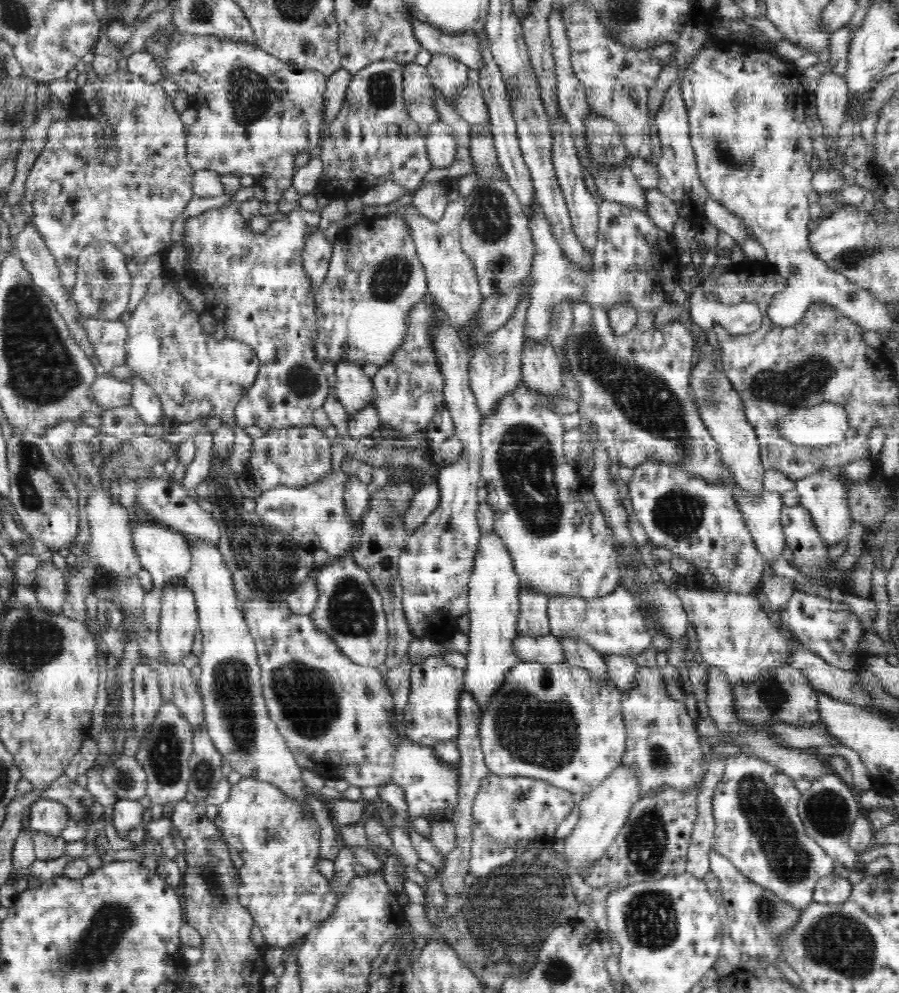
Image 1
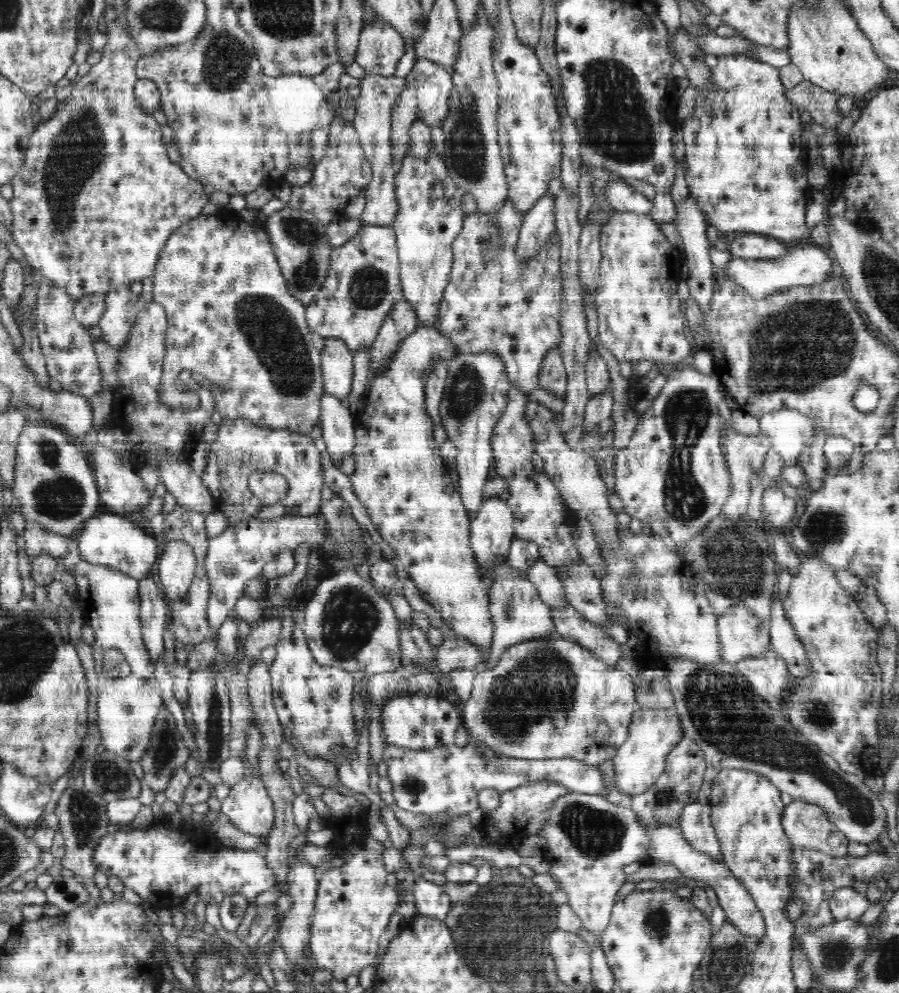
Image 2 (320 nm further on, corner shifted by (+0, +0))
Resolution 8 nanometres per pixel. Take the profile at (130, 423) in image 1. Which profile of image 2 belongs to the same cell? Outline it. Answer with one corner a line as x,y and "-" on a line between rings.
39,279
34,312
35,328
42,353
46,358
49,377
56,379
62,385
63,391
89,399
104,390
103,376
93,348
93,340
88,335
88,328
75,319
73,313
75,301
75,298
52,281

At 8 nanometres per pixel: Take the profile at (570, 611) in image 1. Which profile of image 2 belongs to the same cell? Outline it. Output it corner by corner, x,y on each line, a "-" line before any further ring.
542,559
537,560
530,566
527,578
536,587
539,598
542,599
550,608
559,609
569,605
563,596
563,586
557,573
550,565

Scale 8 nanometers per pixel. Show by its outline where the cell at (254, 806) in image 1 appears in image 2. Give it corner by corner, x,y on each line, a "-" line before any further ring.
247,773
240,782
236,782
229,790
228,796
221,801
221,812
229,818
232,826
246,834
260,837
266,841
270,830
272,830
275,819
275,808
273,800
270,798
269,792
262,778

